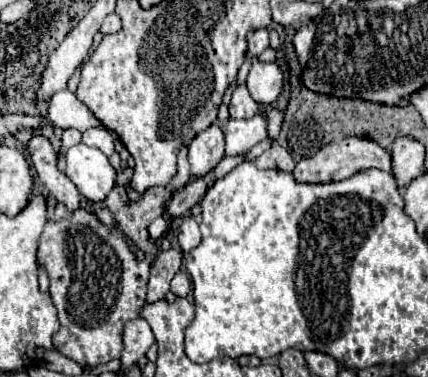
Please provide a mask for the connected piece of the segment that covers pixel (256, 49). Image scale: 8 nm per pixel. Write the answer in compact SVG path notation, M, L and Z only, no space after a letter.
M258 29L258 31L254 31L254 33L250 35L250 39L248 39L248 55L250 55L250 57L258 57L268 45L270 45L270 41L268 41L268 31L266 31L266 29Z

